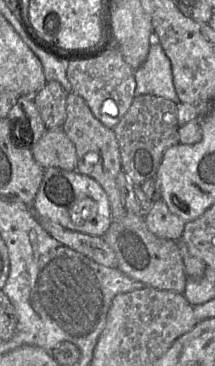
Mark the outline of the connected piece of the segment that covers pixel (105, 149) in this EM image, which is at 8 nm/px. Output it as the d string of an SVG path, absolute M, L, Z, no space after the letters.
M75 92L66 100L66 120L62 130L74 144L77 154L76 171L93 178L106 192L111 206L112 220L121 218L126 210L121 200L117 177L122 170L119 143L114 131L106 127L92 113L86 101Z

